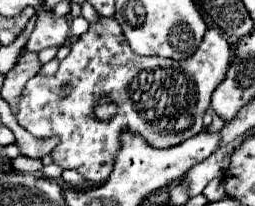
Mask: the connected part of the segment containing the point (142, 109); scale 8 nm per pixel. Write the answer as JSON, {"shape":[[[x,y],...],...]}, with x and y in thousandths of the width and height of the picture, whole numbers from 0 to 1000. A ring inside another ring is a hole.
{"shape":[[[388,92],[349,131],[341,160],[286,209],[278,257],[239,296],[216,364],[137,364],[106,393],[82,490],[67,510],[67,597],[106,626],[122,655],[176,665],[239,665],[239,694],[208,723],[200,762],[247,820],[310,830],[341,879],[412,879],[451,801],[451,752],[475,723],[475,646],[506,626],[514,646],[553,655],[592,714],[647,723],[718,694],[725,675],[796,636],[796,558],[820,529],[827,461],[851,413],[875,393],[906,286],[906,228],[851,141],[820,141],[796,180],[796,209],[765,248],[757,277],[718,296],[671,296],[647,277],[553,277],[522,257],[506,228],[475,121],[451,92]],[[396,471],[451,481],[467,539],[435,587],[380,587],[365,568],[365,500]]]}

